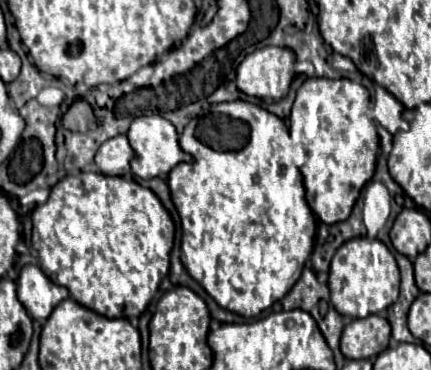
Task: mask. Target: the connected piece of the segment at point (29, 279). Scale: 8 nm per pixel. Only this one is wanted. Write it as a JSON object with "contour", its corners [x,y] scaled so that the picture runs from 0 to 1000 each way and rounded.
{"contour":[[[63,714],[39,751],[39,800],[72,859],[100,865],[114,859],[142,811],[160,805],[160,789],[146,773],[123,768],[90,719]]]}

